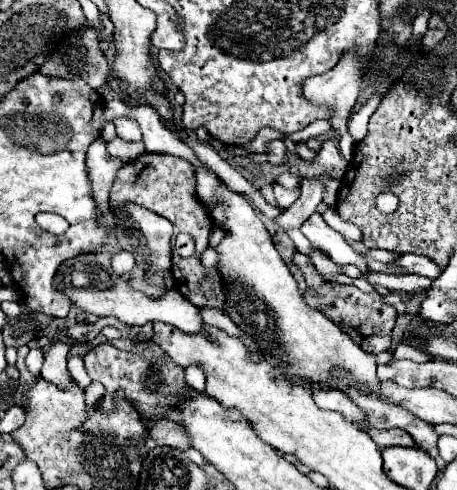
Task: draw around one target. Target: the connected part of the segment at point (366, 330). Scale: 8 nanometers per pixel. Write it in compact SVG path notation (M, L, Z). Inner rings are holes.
M324 284L320 290L306 290L304 298L312 308L322 310L336 326L340 326L340 330L344 330L362 350L386 352L390 348L392 344L390 336L392 336L392 328L398 314L392 306L382 302L382 296L364 294L354 286Z

